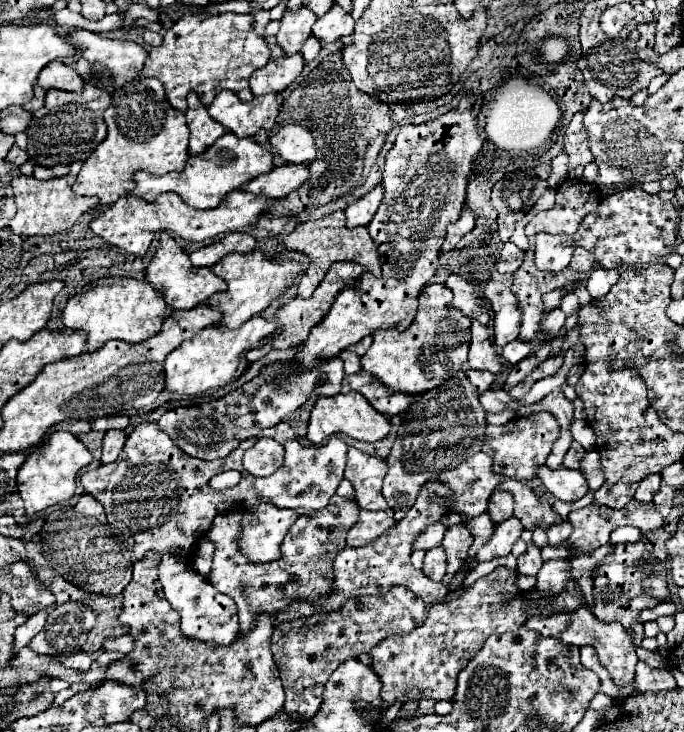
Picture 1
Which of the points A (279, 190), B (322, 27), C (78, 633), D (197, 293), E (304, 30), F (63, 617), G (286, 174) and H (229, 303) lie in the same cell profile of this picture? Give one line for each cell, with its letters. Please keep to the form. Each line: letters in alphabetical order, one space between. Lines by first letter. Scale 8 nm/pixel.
A G
B
C F
D
E
H

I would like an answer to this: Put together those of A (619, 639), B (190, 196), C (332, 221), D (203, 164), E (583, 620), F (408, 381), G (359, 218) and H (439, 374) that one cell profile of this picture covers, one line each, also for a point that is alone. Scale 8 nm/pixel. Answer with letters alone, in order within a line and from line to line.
A E
B D
C
F H
G

